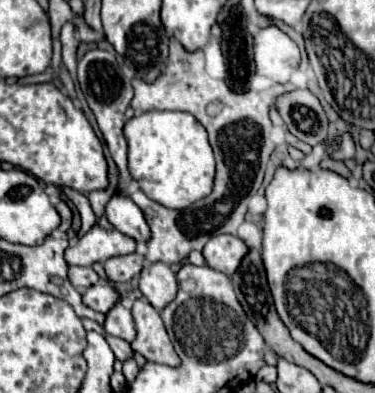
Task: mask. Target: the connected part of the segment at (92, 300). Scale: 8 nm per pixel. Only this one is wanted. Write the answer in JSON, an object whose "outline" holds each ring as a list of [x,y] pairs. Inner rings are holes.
{"outline":[[[95,282],[93,286],[89,286],[85,292],[83,292],[83,304],[89,306],[91,310],[97,310],[97,312],[109,312],[115,302],[119,300],[119,294],[117,290],[109,284],[109,282]]]}

